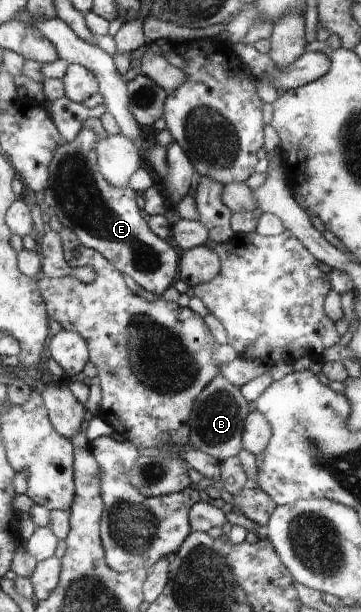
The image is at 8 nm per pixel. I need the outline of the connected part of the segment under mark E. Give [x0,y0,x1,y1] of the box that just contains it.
[43,126,179,297]

